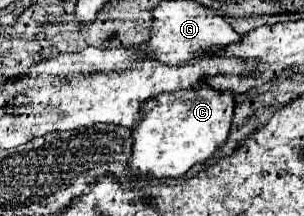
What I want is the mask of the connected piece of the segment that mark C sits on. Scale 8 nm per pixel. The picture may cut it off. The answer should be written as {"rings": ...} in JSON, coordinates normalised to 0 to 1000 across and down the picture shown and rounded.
{"rings":[[[678,380],[658,407],[520,435],[467,491],[467,556],[441,583],[441,676],[428,731],[434,806],[480,806],[513,824],[605,815],[638,759],[691,741],[711,694],[743,667],[763,546],[770,435],[711,417]]]}

